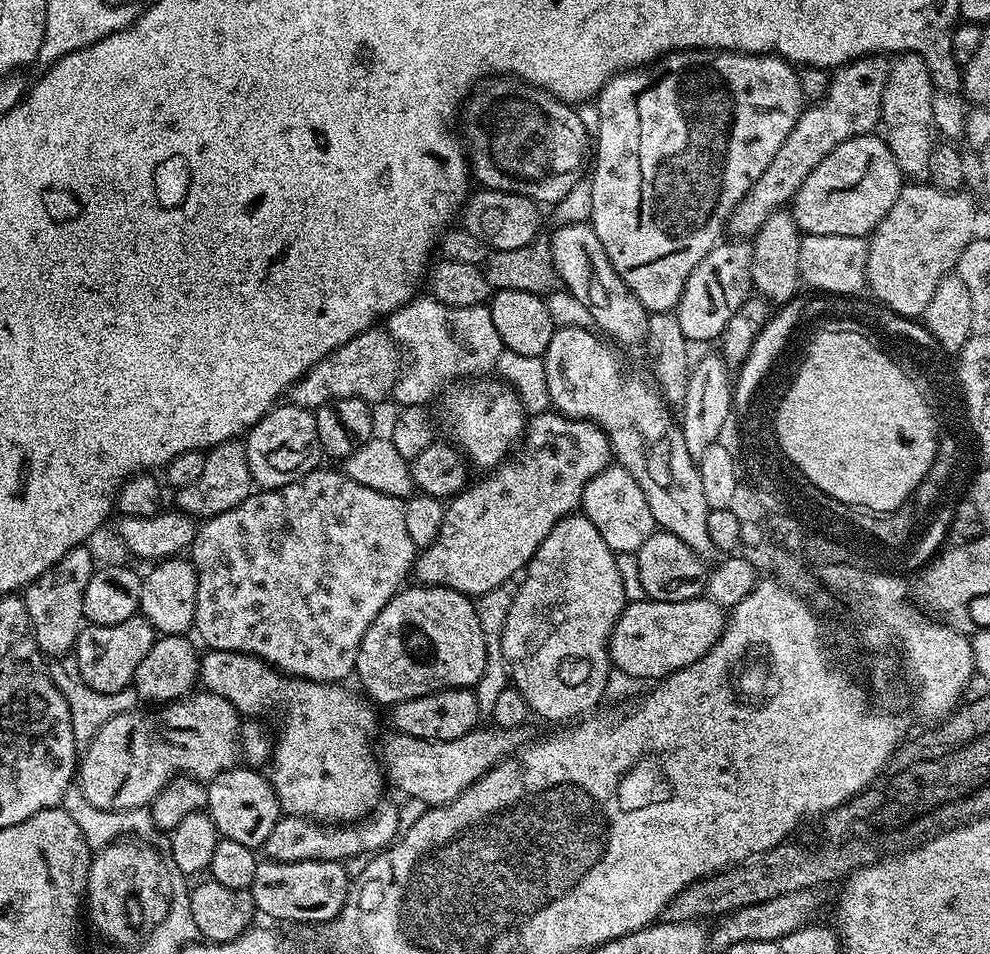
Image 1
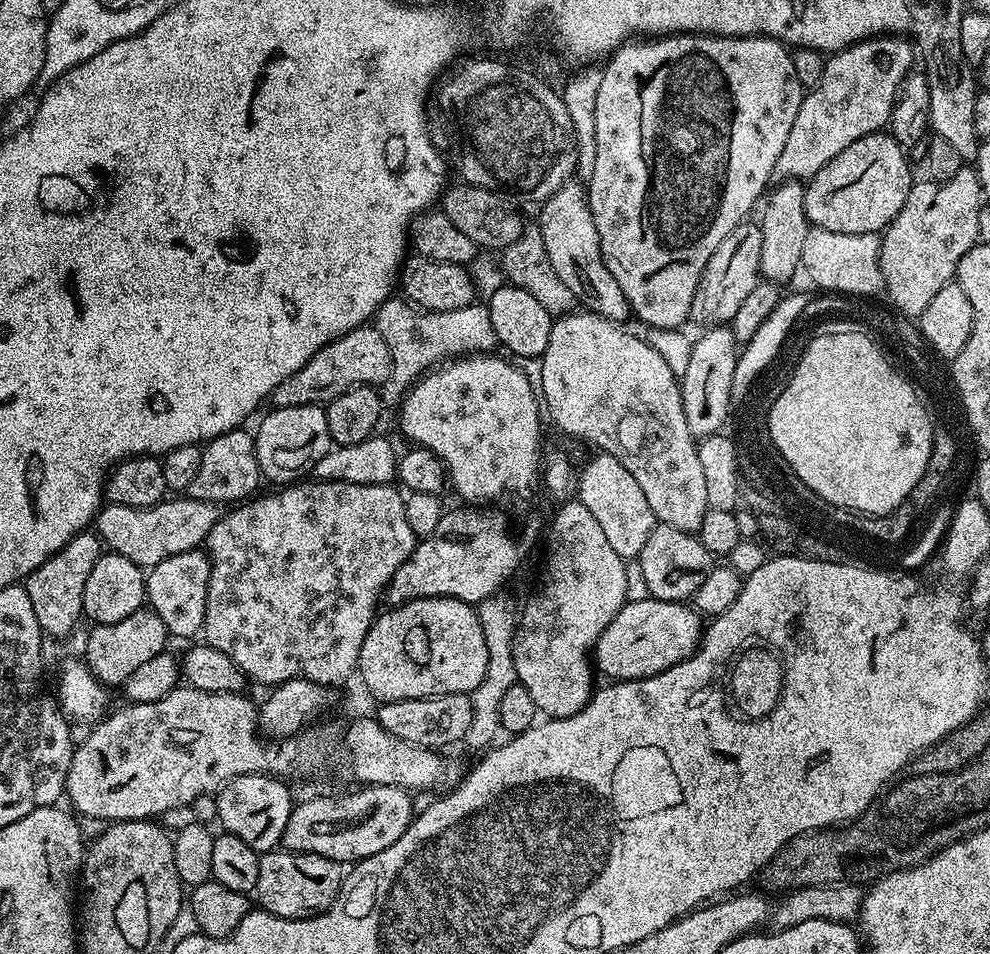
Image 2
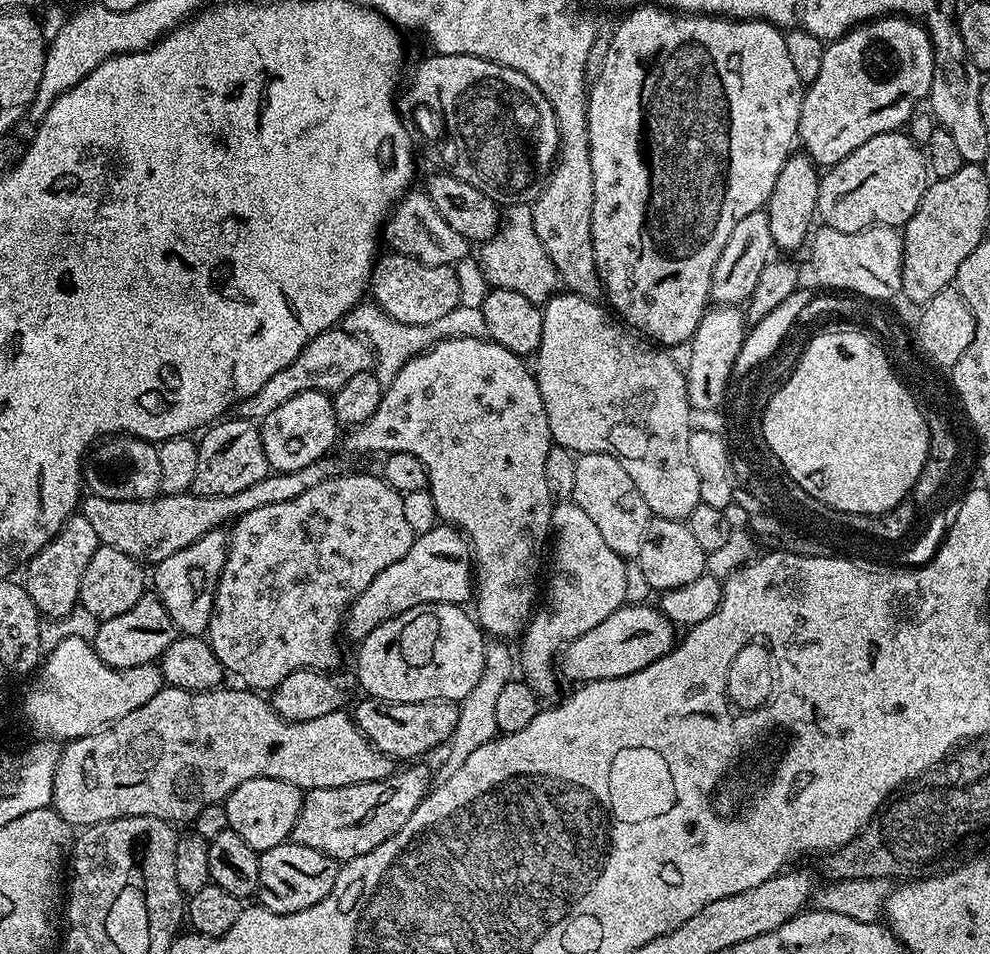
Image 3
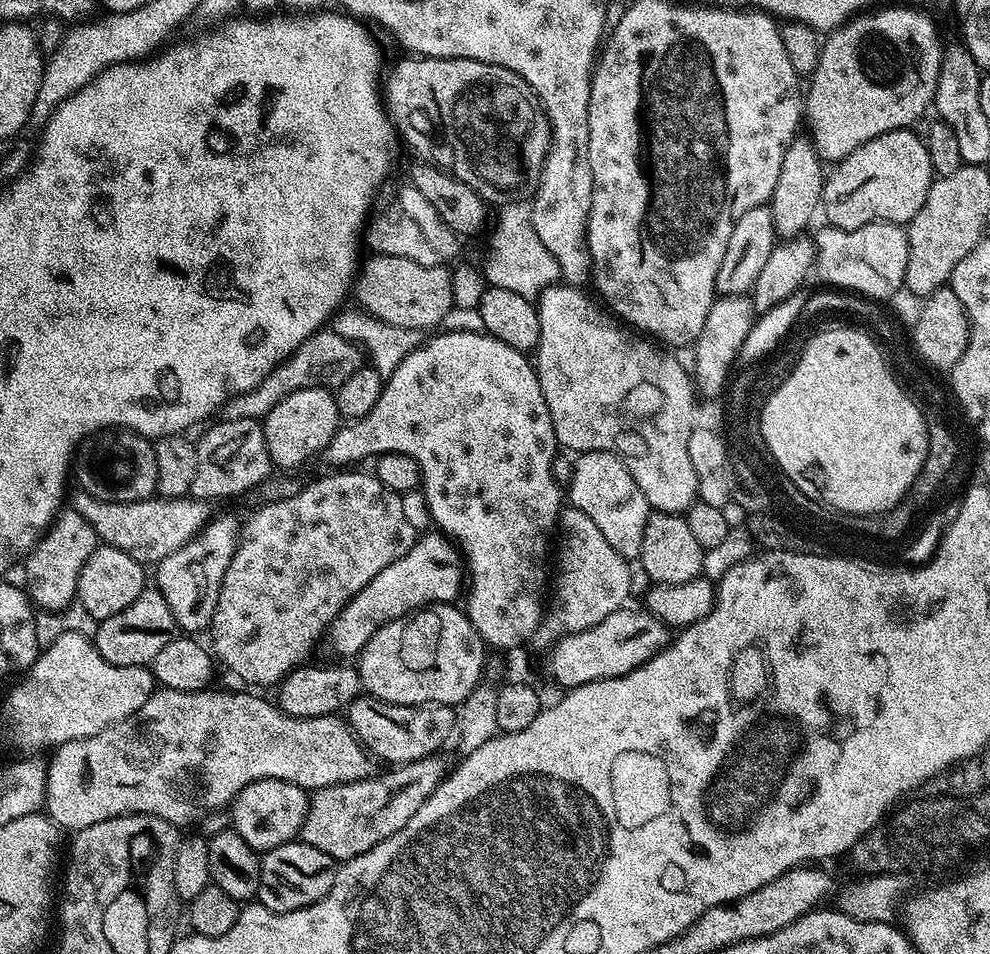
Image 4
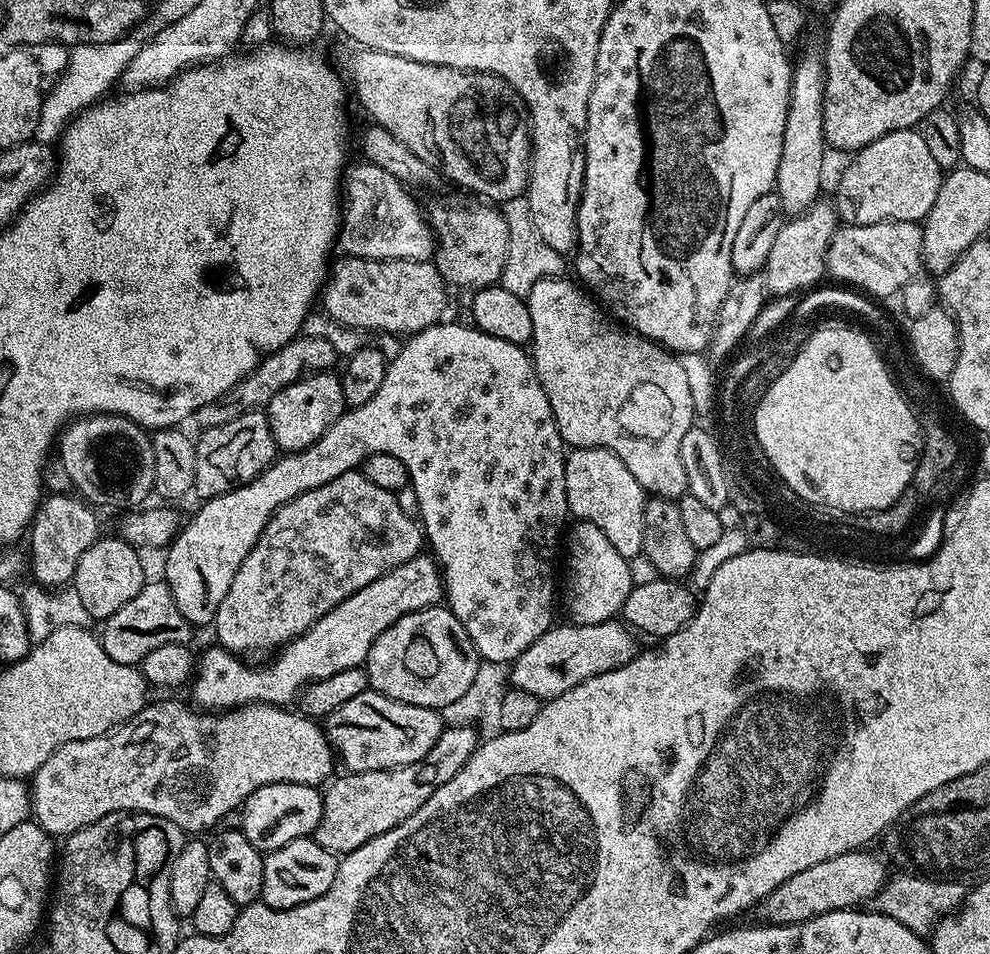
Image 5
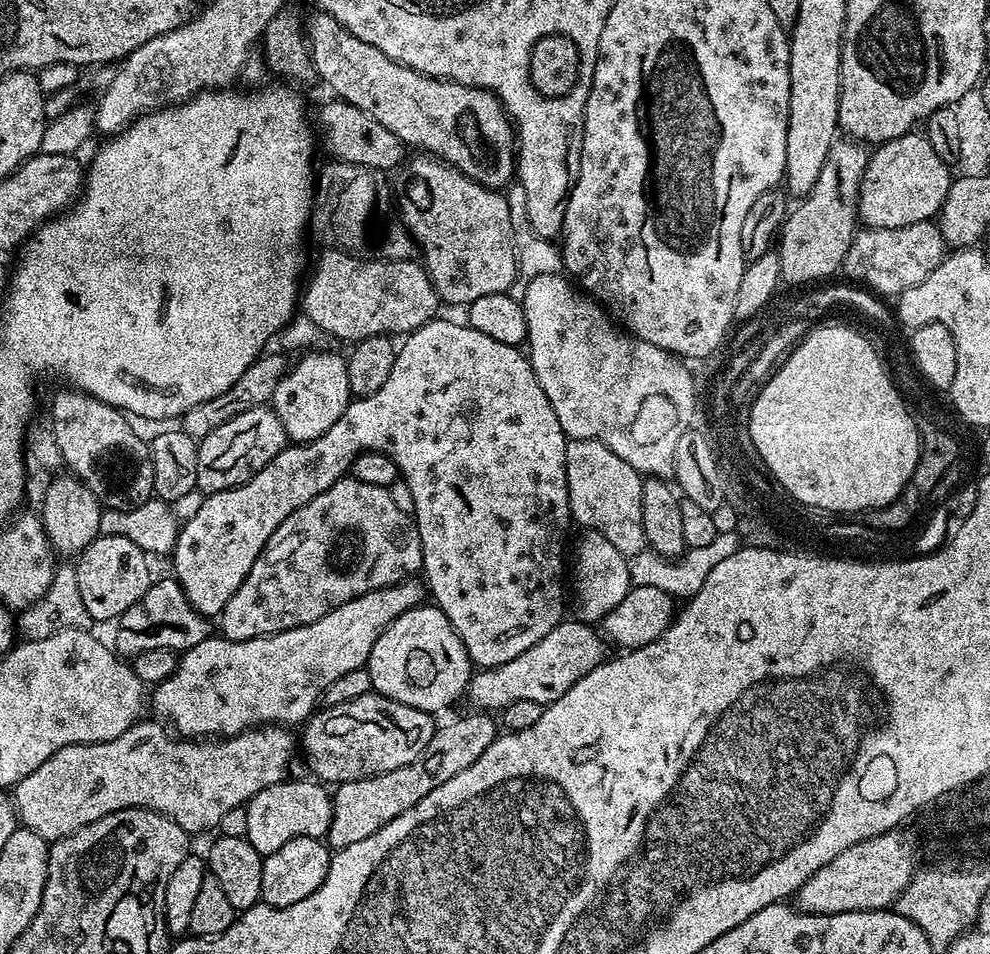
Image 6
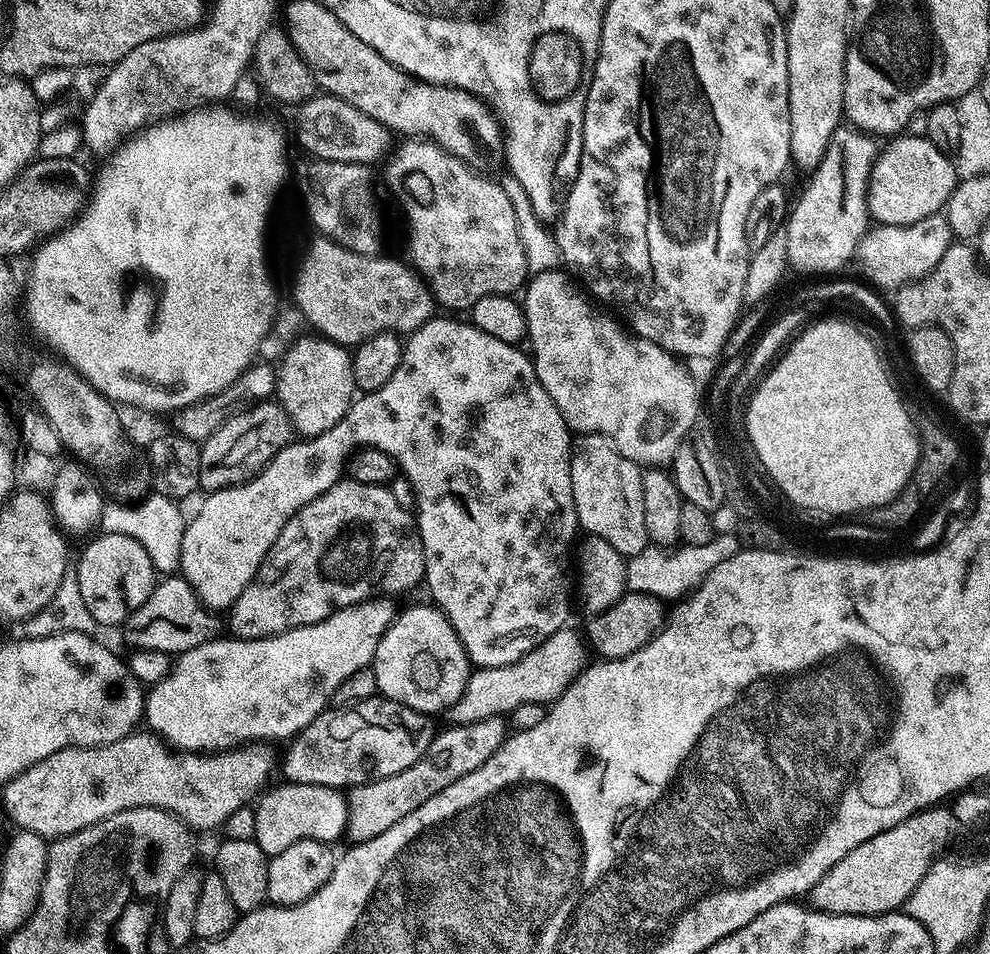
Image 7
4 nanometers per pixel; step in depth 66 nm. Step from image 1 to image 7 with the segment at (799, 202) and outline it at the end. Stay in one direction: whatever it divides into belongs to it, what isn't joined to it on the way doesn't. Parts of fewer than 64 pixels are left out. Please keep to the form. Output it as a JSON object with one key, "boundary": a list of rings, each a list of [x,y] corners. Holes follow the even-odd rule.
{"boundary":[[[900,134],[889,139],[877,155],[876,164],[872,167],[872,177],[868,180],[868,214],[877,225],[913,224],[922,218],[937,215],[952,197],[952,191],[958,183],[956,165],[953,157],[938,146],[934,146],[923,135],[908,136]]]}

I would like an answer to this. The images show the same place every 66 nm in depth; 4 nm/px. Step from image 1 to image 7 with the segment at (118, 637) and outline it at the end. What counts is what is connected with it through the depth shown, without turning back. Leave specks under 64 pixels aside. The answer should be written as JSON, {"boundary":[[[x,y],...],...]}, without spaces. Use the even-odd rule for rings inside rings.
{"boundary":[[[173,574],[153,587],[150,598],[146,598],[146,602],[142,602],[142,606],[138,606],[138,610],[130,613],[124,621],[122,631],[133,649],[149,648],[179,654],[217,639],[216,620],[212,616],[215,615],[205,608],[196,591],[184,581],[183,575]]]}

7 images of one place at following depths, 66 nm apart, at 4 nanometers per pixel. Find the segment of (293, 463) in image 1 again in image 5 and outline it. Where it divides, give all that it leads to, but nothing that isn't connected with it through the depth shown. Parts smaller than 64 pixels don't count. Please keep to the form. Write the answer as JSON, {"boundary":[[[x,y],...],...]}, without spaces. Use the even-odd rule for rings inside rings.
{"boundary":[[[335,371],[315,372],[313,376],[303,376],[298,382],[278,390],[266,409],[268,425],[277,449],[281,453],[301,452],[308,448],[334,421],[346,411],[340,377]]]}

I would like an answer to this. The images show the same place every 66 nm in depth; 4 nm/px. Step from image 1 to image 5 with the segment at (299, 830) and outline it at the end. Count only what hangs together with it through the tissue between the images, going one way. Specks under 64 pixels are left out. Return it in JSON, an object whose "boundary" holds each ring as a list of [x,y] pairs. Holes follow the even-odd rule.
{"boundary":[[[470,725],[445,727],[430,754],[426,754],[417,764],[403,764],[400,768],[369,772],[348,772],[340,777],[337,775],[322,792],[322,818],[314,833],[318,846],[343,858],[410,818],[410,814],[422,807],[426,798],[430,798],[430,794],[438,790],[438,786],[450,782],[450,778],[454,778],[454,774],[458,774],[458,770],[466,766],[478,747],[476,731]]]}

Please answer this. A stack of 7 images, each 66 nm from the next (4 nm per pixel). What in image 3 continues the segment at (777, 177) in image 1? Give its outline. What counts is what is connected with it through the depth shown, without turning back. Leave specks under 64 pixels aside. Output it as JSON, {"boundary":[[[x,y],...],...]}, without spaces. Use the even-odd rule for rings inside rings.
{"boundary":[[[895,14],[855,25],[845,36],[839,36],[825,47],[822,70],[818,70],[818,78],[807,85],[796,131],[799,147],[804,147],[801,148],[803,155],[827,170],[854,154],[862,142],[870,142],[870,138],[878,134],[903,129],[912,111],[927,101],[933,78],[934,50],[924,25]]]}

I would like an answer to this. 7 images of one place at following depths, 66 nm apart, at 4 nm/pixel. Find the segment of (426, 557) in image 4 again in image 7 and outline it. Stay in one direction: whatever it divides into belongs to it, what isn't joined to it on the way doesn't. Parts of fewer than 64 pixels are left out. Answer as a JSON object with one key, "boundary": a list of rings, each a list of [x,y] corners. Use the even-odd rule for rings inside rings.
{"boundary":[[[388,598],[363,600],[360,604],[351,604],[345,608],[339,608],[338,611],[330,614],[322,622],[311,624],[310,626],[302,626],[301,628],[292,628],[288,632],[283,632],[277,636],[267,636],[261,640],[242,640],[239,638],[223,640],[223,638],[217,638],[206,641],[202,646],[198,646],[194,650],[186,650],[179,653],[175,657],[172,669],[158,683],[151,685],[147,689],[143,719],[146,721],[146,724],[148,720],[149,726],[147,725],[147,727],[155,735],[171,745],[173,749],[181,752],[211,754],[214,752],[226,752],[233,748],[247,746],[253,742],[273,742],[272,740],[284,739],[284,741],[287,741],[289,738],[297,736],[306,726],[310,726],[310,722],[314,722],[314,718],[318,718],[318,714],[329,707],[334,690],[338,690],[338,686],[342,686],[342,682],[346,682],[346,678],[350,678],[350,674],[354,674],[360,668],[367,668],[371,665],[373,658],[376,657],[380,638],[386,634],[386,630],[392,625],[393,620],[398,615],[398,608],[395,608],[392,604],[395,603]]]}

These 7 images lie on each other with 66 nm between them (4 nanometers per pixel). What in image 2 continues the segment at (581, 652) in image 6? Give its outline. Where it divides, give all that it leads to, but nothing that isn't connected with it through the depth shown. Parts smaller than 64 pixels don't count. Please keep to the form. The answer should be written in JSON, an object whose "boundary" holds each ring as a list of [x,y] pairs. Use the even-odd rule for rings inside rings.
{"boundary":[[[651,598],[642,602],[629,600],[597,638],[594,668],[612,682],[650,678],[692,655],[700,645],[701,635],[702,617],[687,603]]]}

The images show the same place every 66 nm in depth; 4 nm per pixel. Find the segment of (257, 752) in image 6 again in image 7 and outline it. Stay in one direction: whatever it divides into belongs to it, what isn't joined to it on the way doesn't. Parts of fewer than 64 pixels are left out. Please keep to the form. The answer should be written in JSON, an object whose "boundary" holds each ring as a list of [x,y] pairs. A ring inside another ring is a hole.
{"boundary":[[[133,731],[131,736],[100,748],[63,748],[42,762],[31,764],[25,772],[3,785],[5,814],[17,824],[17,829],[36,832],[45,838],[69,836],[102,818],[110,818],[110,814],[131,808],[161,808],[193,830],[219,829],[236,810],[257,795],[256,790],[265,782],[266,772],[272,766],[269,745],[264,742],[253,742],[226,752],[201,754],[173,750],[159,736],[140,731]]]}

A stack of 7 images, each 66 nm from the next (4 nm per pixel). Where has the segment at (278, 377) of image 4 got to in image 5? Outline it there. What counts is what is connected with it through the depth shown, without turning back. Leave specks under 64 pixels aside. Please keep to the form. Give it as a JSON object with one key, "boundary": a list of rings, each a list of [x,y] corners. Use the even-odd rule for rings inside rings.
{"boundary":[[[301,334],[292,343],[282,346],[277,352],[267,356],[251,374],[239,380],[234,386],[230,386],[226,394],[214,398],[214,402],[206,402],[206,406],[197,410],[195,423],[200,423],[201,429],[226,426],[226,422],[234,422],[234,418],[242,414],[267,409],[274,394],[278,394],[278,390],[286,390],[286,386],[298,382],[303,376],[313,376],[315,372],[335,369],[336,361],[338,361],[337,352],[325,338]]]}

